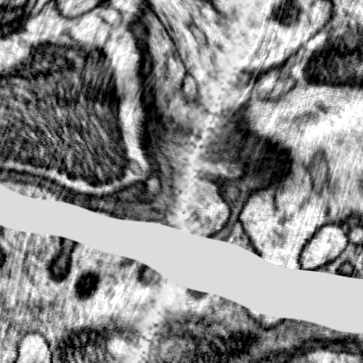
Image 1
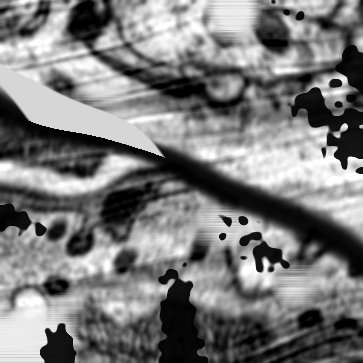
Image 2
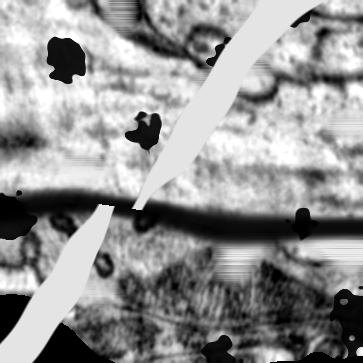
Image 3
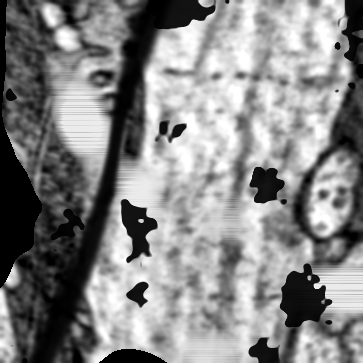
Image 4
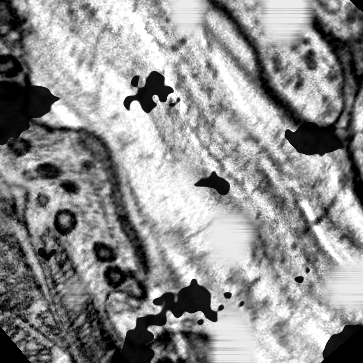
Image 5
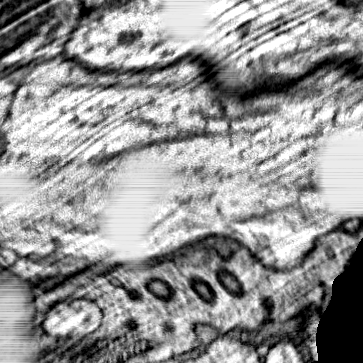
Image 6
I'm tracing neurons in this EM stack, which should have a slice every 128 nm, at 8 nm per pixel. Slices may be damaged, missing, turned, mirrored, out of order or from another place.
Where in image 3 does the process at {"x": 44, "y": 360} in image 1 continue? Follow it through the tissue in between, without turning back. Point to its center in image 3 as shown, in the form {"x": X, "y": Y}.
{"x": 1, "y": 281}

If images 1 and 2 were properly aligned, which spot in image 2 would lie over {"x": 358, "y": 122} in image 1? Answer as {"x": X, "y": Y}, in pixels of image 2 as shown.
{"x": 336, "y": 182}

